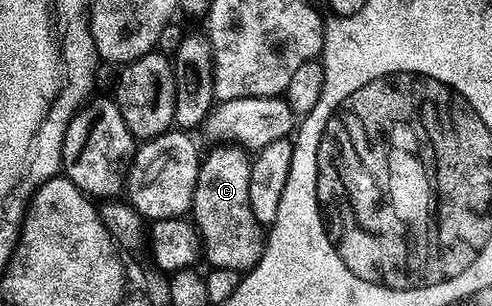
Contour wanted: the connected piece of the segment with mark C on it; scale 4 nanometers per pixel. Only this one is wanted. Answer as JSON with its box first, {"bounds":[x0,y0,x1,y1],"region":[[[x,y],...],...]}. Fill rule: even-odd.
{"bounds":[190,147,266,271],"region":[[[216,147],[212,154],[205,156],[200,162],[198,179],[194,187],[194,199],[190,210],[191,220],[200,230],[202,253],[208,257],[208,265],[214,269],[235,269],[247,271],[252,269],[262,259],[266,240],[265,226],[254,215],[250,207],[250,157],[245,150],[239,147]]]}

